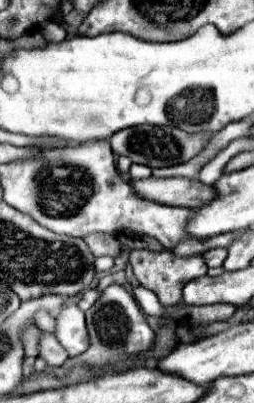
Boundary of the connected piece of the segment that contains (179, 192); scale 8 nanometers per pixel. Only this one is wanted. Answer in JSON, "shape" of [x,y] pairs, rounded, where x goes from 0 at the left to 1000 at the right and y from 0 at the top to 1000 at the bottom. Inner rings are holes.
{"shape":[[[563,442],[563,447],[516,447],[524,476],[594,501],[626,501],[650,511],[728,511],[728,516],[783,516],[791,506],[815,506],[846,471],[839,462],[807,462],[776,447],[744,442]]]}

